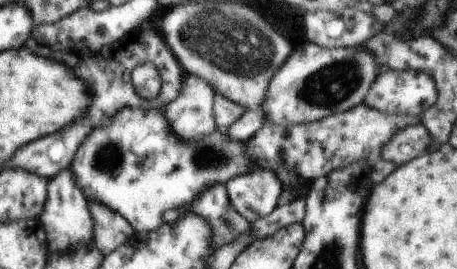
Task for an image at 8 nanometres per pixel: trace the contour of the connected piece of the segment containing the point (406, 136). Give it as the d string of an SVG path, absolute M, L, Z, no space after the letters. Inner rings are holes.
M422 124L402 128L382 148L382 158L394 162L396 166L406 164L408 160L416 158L422 150L428 151L428 140L434 138L429 129Z

